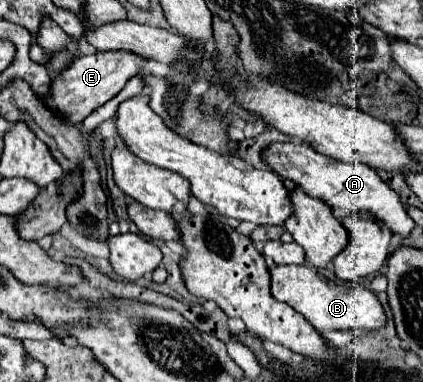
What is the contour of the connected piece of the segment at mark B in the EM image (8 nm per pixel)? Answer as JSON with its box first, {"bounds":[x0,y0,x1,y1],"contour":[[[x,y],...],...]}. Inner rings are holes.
{"bounds":[271,266,387,332],"contour":[[[271,266],[271,294],[303,314],[319,332],[329,330],[379,330],[387,324],[385,310],[375,292],[359,284],[337,284],[309,266]]]}

